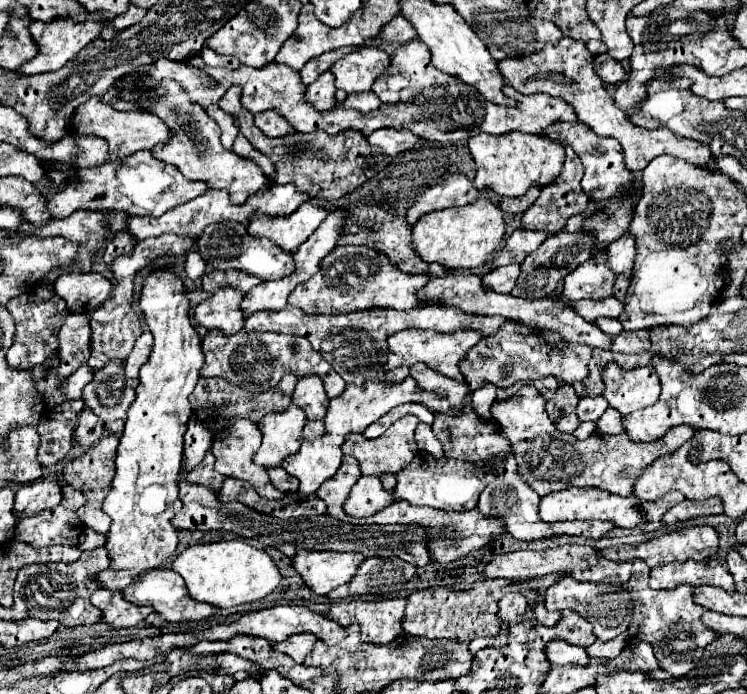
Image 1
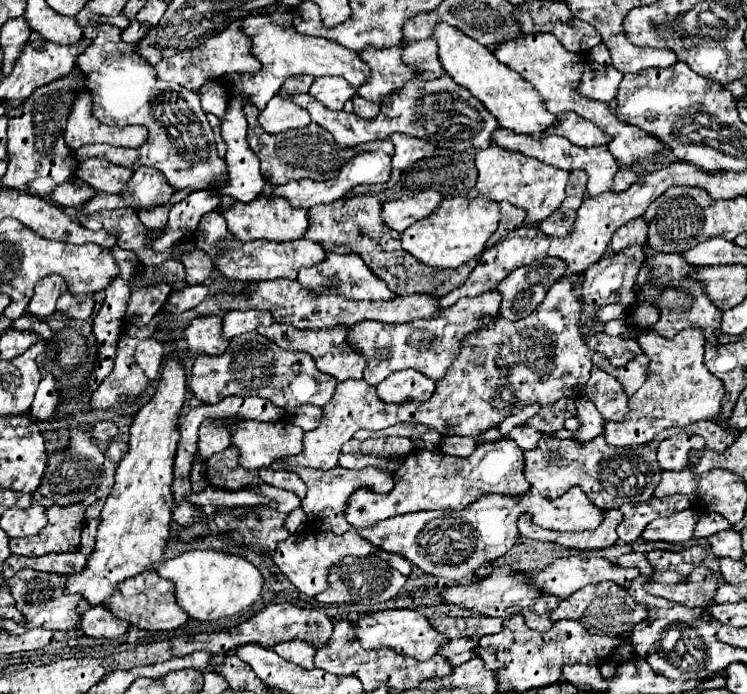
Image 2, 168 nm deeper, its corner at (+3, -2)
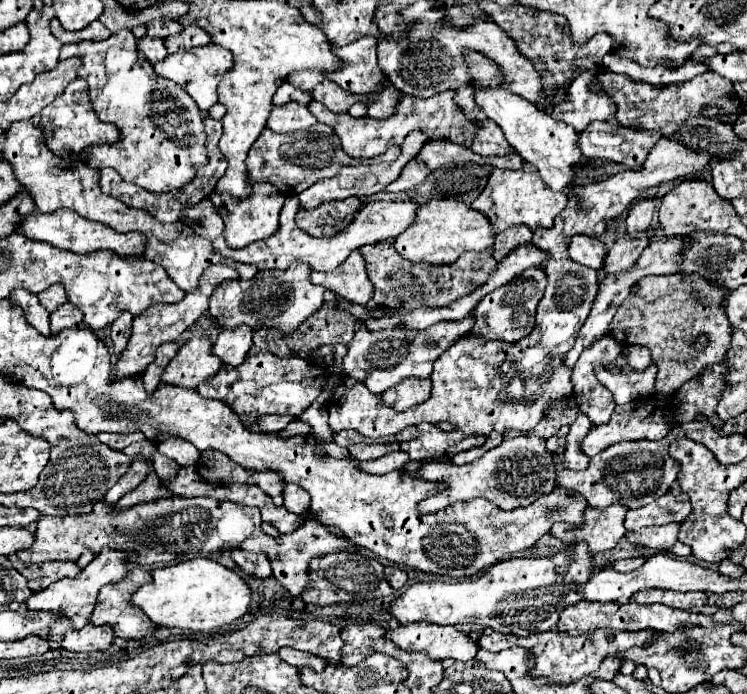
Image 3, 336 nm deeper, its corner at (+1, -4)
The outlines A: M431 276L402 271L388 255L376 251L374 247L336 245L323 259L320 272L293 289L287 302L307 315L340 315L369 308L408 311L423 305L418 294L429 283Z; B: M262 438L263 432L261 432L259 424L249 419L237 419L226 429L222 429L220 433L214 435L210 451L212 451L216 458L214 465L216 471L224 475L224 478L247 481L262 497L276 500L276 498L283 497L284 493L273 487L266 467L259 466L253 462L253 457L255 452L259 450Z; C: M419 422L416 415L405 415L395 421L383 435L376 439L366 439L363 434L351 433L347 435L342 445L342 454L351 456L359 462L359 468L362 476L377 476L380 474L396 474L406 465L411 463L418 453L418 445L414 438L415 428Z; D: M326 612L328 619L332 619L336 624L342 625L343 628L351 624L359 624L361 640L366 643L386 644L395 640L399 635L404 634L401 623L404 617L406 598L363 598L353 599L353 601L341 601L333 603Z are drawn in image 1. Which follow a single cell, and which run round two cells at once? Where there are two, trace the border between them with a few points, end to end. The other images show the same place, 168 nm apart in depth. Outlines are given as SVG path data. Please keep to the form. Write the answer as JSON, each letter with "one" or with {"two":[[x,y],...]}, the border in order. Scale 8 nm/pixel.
{"A":"one","B":"one","C":"one","D":"one"}

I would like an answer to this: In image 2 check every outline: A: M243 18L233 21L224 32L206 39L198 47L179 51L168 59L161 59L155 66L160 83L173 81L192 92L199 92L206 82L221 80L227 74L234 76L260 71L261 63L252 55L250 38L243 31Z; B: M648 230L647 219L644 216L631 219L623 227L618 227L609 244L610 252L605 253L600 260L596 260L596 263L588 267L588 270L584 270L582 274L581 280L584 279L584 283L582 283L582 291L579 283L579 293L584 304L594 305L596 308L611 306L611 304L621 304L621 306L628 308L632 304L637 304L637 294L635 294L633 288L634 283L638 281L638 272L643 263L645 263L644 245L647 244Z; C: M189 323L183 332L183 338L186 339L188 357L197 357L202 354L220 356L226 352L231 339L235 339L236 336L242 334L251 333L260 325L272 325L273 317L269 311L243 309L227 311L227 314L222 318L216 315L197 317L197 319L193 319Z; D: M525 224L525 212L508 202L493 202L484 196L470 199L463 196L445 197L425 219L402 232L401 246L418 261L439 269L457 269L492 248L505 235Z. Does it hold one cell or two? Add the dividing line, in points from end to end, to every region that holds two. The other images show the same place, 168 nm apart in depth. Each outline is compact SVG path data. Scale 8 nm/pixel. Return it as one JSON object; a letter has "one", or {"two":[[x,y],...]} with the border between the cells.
{"A":"one","B":{"two":[[643,245],[641,243],[633,243],[619,251],[609,252]]},"C":{"two":[[221,318],[220,334],[228,342]]},"D":{"two":[[499,202],[500,219],[498,229],[486,241],[485,249]]}}

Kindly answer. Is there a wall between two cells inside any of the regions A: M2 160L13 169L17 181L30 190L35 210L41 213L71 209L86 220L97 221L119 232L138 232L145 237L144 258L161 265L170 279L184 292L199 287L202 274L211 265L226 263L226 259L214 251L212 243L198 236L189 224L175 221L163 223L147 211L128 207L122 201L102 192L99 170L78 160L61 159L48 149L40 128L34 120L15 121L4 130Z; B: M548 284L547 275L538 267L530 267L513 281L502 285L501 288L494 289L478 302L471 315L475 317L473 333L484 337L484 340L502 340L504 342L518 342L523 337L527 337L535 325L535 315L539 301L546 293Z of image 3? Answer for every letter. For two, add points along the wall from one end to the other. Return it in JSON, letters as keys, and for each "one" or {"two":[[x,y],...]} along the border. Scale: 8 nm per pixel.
{"A":"one","B":"one"}

